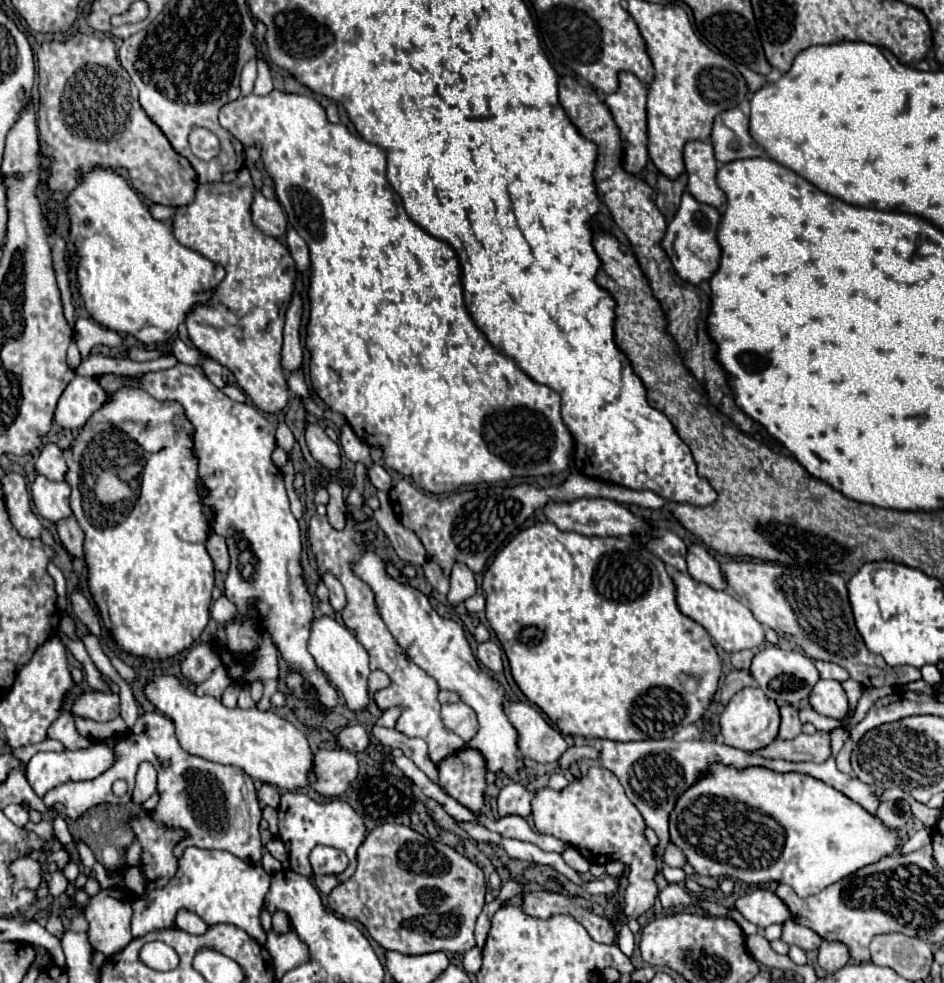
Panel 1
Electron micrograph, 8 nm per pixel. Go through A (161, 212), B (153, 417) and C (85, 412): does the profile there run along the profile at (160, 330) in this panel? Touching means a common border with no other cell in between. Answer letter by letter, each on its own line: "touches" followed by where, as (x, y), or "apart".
A: touches (153, 216)
B: apart
C: apart

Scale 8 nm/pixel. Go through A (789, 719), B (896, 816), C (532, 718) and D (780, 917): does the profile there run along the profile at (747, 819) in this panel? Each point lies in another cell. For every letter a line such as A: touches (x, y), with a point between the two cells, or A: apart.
A: apart
B: touches (883, 822)
C: apart
D: touches (762, 885)

